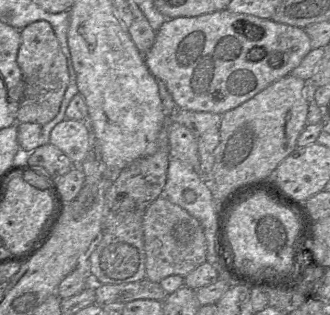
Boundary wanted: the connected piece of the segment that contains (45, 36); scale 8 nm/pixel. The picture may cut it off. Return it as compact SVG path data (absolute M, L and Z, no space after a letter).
M36 21L20 31L21 44L17 64L23 78L23 93L17 112L17 123L50 122L58 113L69 82L67 59L57 37L46 21Z

